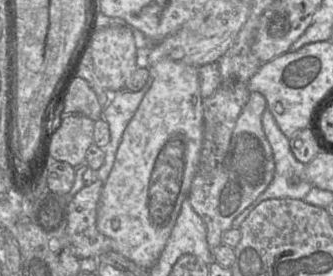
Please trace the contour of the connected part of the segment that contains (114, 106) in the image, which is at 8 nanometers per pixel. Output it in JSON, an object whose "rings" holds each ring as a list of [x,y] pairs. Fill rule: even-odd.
{"rings":[[[149,77],[146,84],[139,91],[132,92],[127,89],[122,89],[115,92],[113,100],[108,104],[108,106],[103,108],[102,118],[109,124],[110,141],[104,148],[105,161],[97,170],[97,179],[103,182],[107,180],[114,165],[123,132],[151,85],[152,78]]]}

